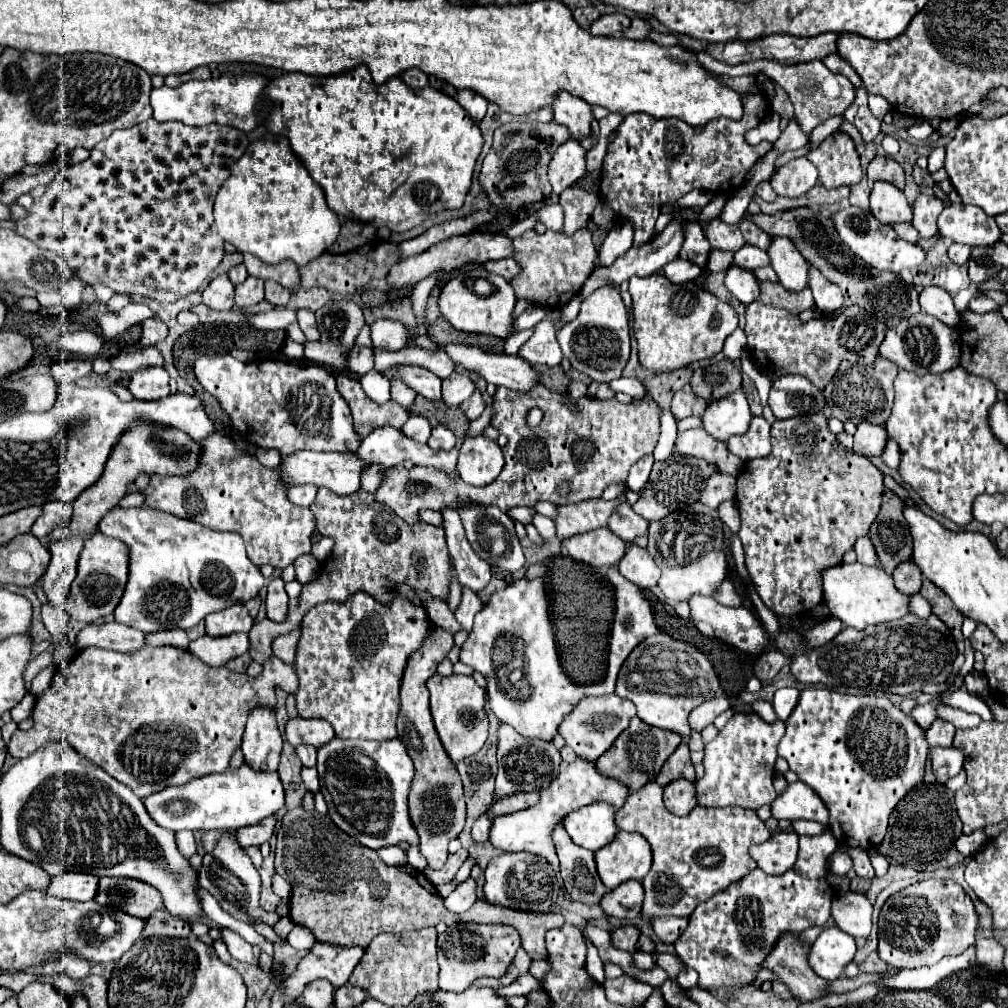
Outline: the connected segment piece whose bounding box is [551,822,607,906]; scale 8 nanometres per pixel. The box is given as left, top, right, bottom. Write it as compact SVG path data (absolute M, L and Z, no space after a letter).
M559 822L553 828L551 838L553 838L555 850L557 850L559 862L561 862L561 876L565 880L567 892L577 902L585 902L589 906L599 904L599 898L603 898L607 888L603 886L603 882L597 874L593 852L577 846L567 836L563 822Z

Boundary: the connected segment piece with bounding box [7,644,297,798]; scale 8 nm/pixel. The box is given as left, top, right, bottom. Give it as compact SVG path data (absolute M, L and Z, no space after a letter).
M149 646L135 652L113 652L103 648L85 648L75 658L57 670L53 684L39 696L33 708L33 728L27 732L13 732L7 752L21 760L49 742L67 740L81 756L107 770L115 780L129 786L139 798L159 792L167 786L181 786L193 778L219 774L229 768L229 760L241 746L247 716L255 708L277 710L275 684L293 684L295 668L271 658L263 664L263 674L255 680L247 674L235 674L223 668L209 668L191 652L175 646Z

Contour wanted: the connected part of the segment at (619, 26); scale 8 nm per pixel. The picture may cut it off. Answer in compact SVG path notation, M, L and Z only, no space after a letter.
M615 12L615 14L605 14L599 20L595 20L591 24L591 30L589 32L593 36L615 36L615 34L625 32L629 28L629 24L631 24L629 16Z

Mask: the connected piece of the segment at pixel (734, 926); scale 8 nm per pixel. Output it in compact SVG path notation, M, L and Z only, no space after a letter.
M829 830L817 836L801 836L799 858L791 870L787 870L781 876L769 876L763 870L755 868L751 874L747 874L747 878L743 878L743 882L735 882L735 886L729 886L727 892L715 894L715 898L709 898L707 902L695 908L695 912L689 918L687 930L679 936L679 940L673 946L681 962L687 968L697 970L699 974L697 986L701 990L751 986L757 980L759 970L763 970L763 962L767 954L773 950L773 946L783 934L797 936L803 930L811 926L823 926L829 920L833 892L829 892L829 884L825 876L827 876L827 856L831 856L835 850L837 850L837 840Z

